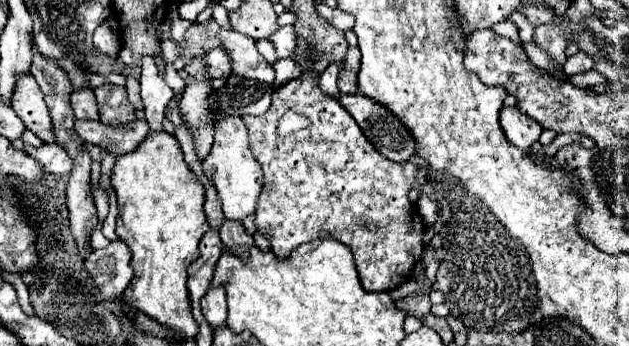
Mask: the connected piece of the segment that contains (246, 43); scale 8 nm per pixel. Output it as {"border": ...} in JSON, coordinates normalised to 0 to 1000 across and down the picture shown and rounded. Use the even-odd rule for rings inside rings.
{"border":[[[353,84],[353,136],[366,153],[369,211],[394,228],[436,240],[436,194],[410,153],[401,107],[369,84]]]}

